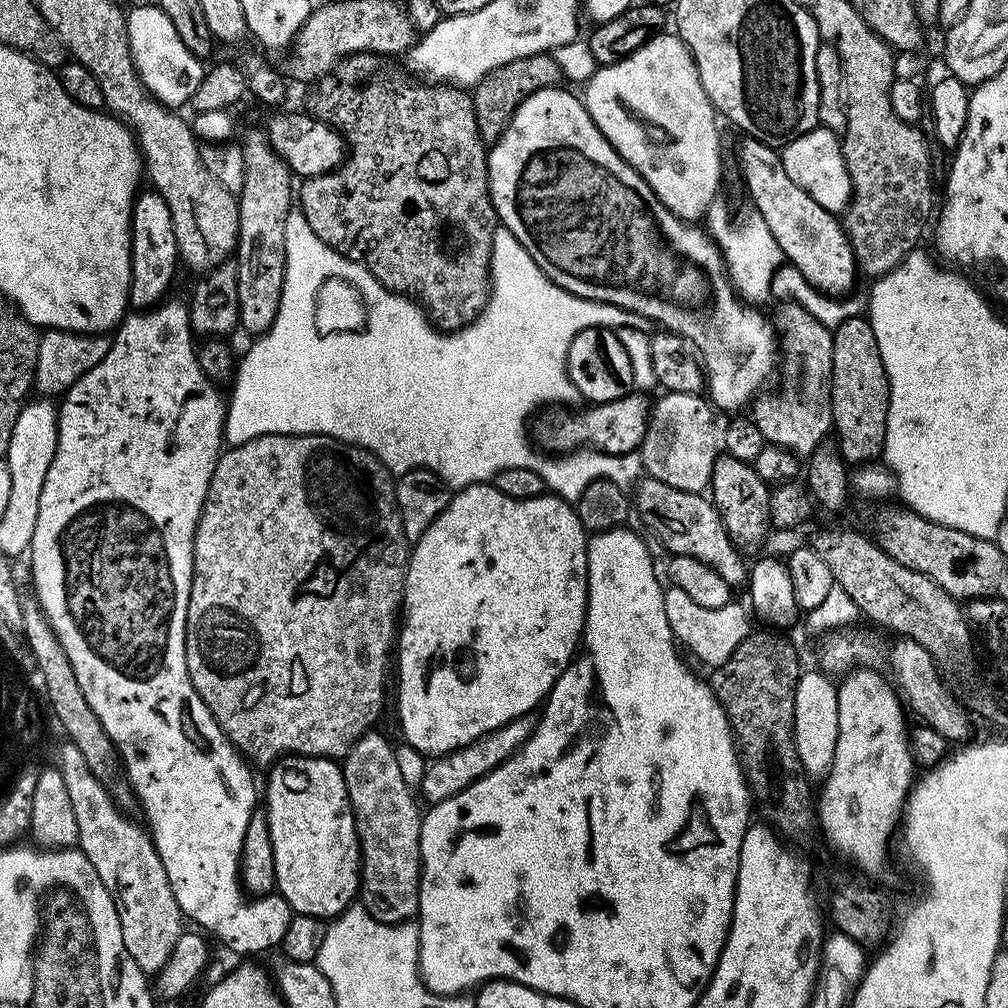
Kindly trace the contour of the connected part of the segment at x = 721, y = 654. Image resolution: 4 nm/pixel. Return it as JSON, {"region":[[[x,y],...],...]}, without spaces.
{"region":[[[668,586],[664,589],[662,603],[666,609],[666,622],[670,626],[677,645],[681,649],[694,653],[700,659],[701,665],[704,666],[707,664],[715,666],[726,662],[726,658],[730,658],[730,654],[734,654],[734,650],[738,650],[738,646],[747,638],[750,631],[749,609],[745,605],[744,609],[736,602],[729,602],[717,609],[700,606],[684,590]]]}

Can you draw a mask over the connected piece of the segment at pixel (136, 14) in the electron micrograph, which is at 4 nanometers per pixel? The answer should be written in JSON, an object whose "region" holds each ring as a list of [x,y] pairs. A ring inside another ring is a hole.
{"region":[[[155,3],[144,4],[133,12],[127,13],[128,41],[130,54],[140,75],[141,82],[155,100],[169,106],[187,105],[191,101],[194,90],[198,90],[198,82],[202,82],[206,68],[197,56],[190,54],[186,46],[182,46],[182,38],[178,38],[178,30],[170,18]]]}

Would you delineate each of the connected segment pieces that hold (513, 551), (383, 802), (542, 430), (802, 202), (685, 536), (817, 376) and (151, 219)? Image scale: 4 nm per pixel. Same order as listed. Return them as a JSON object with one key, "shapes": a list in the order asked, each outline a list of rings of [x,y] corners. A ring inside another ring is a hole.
{"shapes":[[[[485,482],[483,484],[471,484],[465,488],[459,489],[449,499],[446,510],[442,510],[442,514],[438,514],[438,518],[434,518],[434,522],[430,526],[430,530],[426,530],[426,534],[422,534],[420,540],[415,541],[411,545],[410,555],[408,557],[408,573],[406,574],[406,582],[404,583],[404,603],[402,605],[402,623],[398,628],[398,656],[400,652],[400,685],[396,688],[396,712],[400,715],[400,732],[404,735],[404,740],[416,752],[425,752],[425,757],[441,756],[447,752],[458,750],[462,746],[466,746],[470,742],[474,742],[474,738],[478,738],[482,734],[486,734],[495,728],[501,728],[504,724],[509,724],[514,718],[524,716],[527,712],[539,709],[542,701],[551,692],[552,687],[556,685],[556,680],[565,672],[569,664],[572,663],[578,652],[578,645],[581,643],[584,635],[584,619],[588,613],[588,542],[589,537],[586,530],[582,526],[582,522],[578,518],[575,507],[569,501],[560,499],[555,494],[543,494],[544,496],[528,496],[525,500],[515,500],[512,496],[507,496],[500,488],[495,488],[495,483]]],[[[379,730],[367,732],[367,734],[364,735],[362,738],[358,738],[358,742],[354,742],[354,746],[352,747],[352,749],[349,750],[348,755],[343,757],[342,767],[344,770],[344,781],[346,782],[346,790],[348,791],[348,797],[350,798],[350,806],[352,807],[352,813],[354,814],[354,822],[356,823],[356,833],[358,834],[358,842],[360,843],[360,891],[358,893],[359,903],[363,904],[365,910],[367,910],[368,913],[370,913],[371,916],[373,916],[373,918],[376,919],[378,922],[386,922],[387,924],[402,924],[411,921],[413,917],[415,917],[420,911],[420,821],[422,819],[422,812],[421,809],[416,809],[417,797],[414,795],[414,792],[414,797],[412,797],[412,792],[410,789],[408,789],[407,782],[404,781],[404,772],[402,769],[400,769],[400,760],[398,757],[395,756],[394,753],[392,753],[392,748],[390,745],[388,745],[387,738],[384,737],[383,734],[379,732]]],[[[639,390],[614,398],[614,402],[592,404],[585,412],[572,412],[576,410],[568,406],[548,406],[535,413],[530,436],[535,447],[548,454],[571,454],[580,449],[605,452],[608,456],[630,454],[646,438],[652,406],[653,401],[647,400]]],[[[751,138],[741,141],[740,172],[752,199],[751,207],[762,214],[766,226],[770,226],[770,234],[774,234],[778,242],[781,257],[800,270],[806,282],[818,291],[833,297],[851,293],[852,283],[858,277],[856,255],[837,213],[818,206],[802,186],[793,182],[784,169],[783,155],[773,145]]],[[[645,475],[634,489],[634,512],[640,520],[656,535],[656,540],[675,556],[689,556],[721,575],[731,586],[743,585],[750,575],[749,565],[744,565],[745,557],[730,538],[715,504],[707,495],[699,492],[674,490],[666,482]],[[744,559],[744,560],[743,560]]],[[[784,302],[774,315],[778,329],[778,344],[782,349],[782,372],[784,368],[784,389],[780,400],[757,399],[754,404],[754,419],[758,430],[762,430],[769,445],[796,453],[797,457],[808,458],[815,448],[829,439],[832,427],[832,334],[817,318],[812,317],[798,303]]],[[[141,191],[132,201],[130,222],[132,269],[128,303],[136,310],[154,308],[171,293],[168,291],[172,288],[172,279],[176,276],[176,264],[178,268],[180,260],[180,251],[174,238],[174,218],[170,218],[170,206],[166,206],[166,198],[162,198],[160,192],[147,191]]]]}

